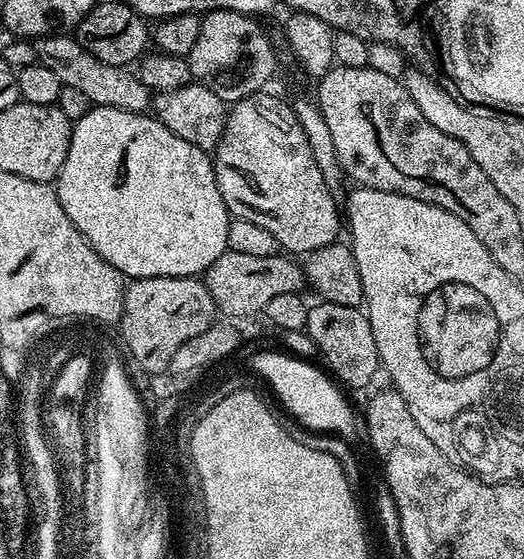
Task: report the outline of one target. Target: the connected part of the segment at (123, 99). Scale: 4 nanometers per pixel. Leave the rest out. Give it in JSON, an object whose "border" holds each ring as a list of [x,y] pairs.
{"border":[[[67,33],[45,35],[34,40],[35,54],[53,69],[53,74],[63,82],[63,86],[85,93],[96,107],[112,107],[126,111],[146,112],[152,106],[152,92],[144,85],[142,78],[127,67],[114,67],[97,57],[93,57],[80,45],[78,39]]]}

